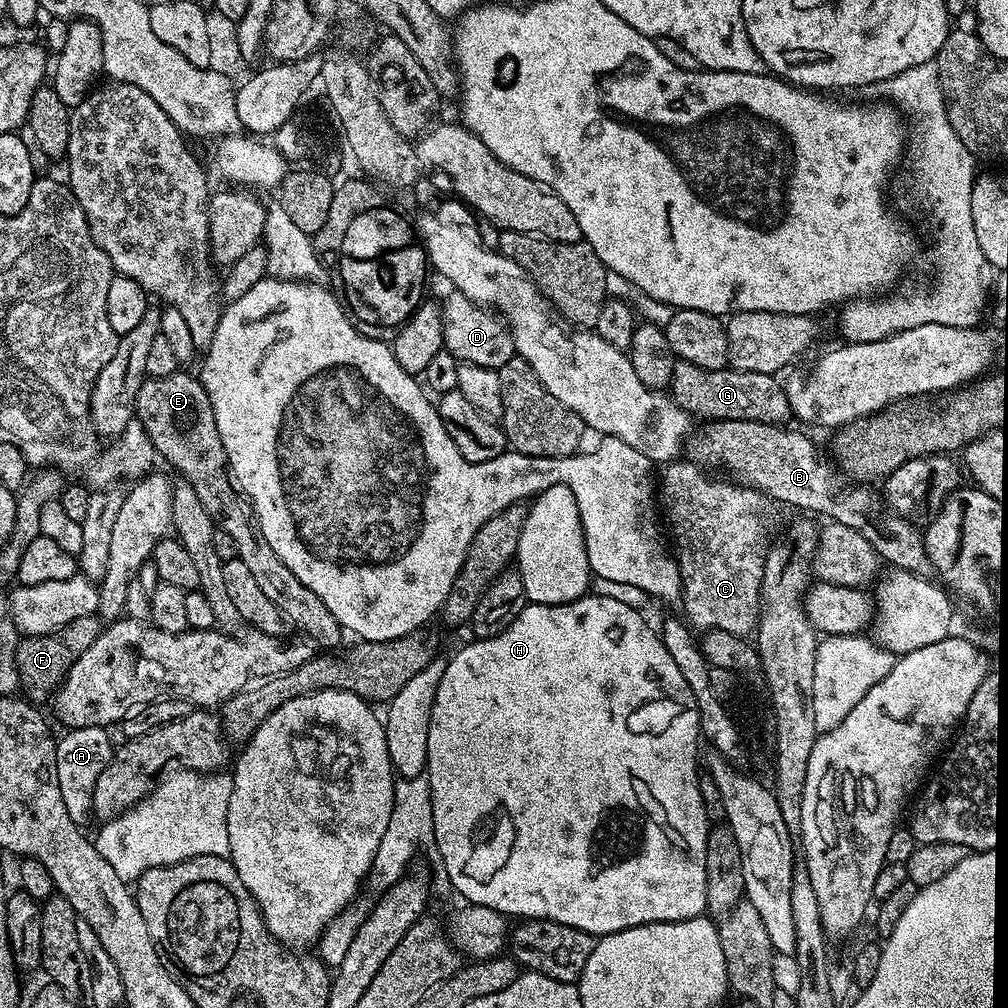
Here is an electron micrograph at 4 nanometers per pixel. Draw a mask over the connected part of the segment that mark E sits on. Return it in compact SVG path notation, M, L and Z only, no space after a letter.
M177 370L174 374L158 376L143 385L142 423L146 434L157 453L163 459L165 456L180 471L179 475L194 486L194 494L202 498L202 506L206 506L206 514L210 514L217 528L234 537L238 559L246 562L250 574L258 581L266 598L278 606L285 621L291 627L293 624L300 631L297 633L303 634L313 645L321 644L324 650L339 649L342 629L334 614L326 610L326 602L322 602L310 586L302 586L302 582L294 578L294 570L290 570L290 566L270 550L270 542L260 535L251 504L234 487L226 450L222 446L222 434L218 434L218 422L214 418L214 406L210 406L210 398L199 379L184 372L187 371Z

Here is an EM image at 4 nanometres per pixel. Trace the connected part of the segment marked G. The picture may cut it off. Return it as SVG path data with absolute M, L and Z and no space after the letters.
M677 360L670 385L671 399L679 408L693 417L705 416L708 422L717 420L745 420L746 422L762 422L763 424L783 425L784 419L792 416L790 402L784 393L783 383L773 374L754 374L743 372L731 366L722 370L702 370L702 366L694 366L685 360Z

